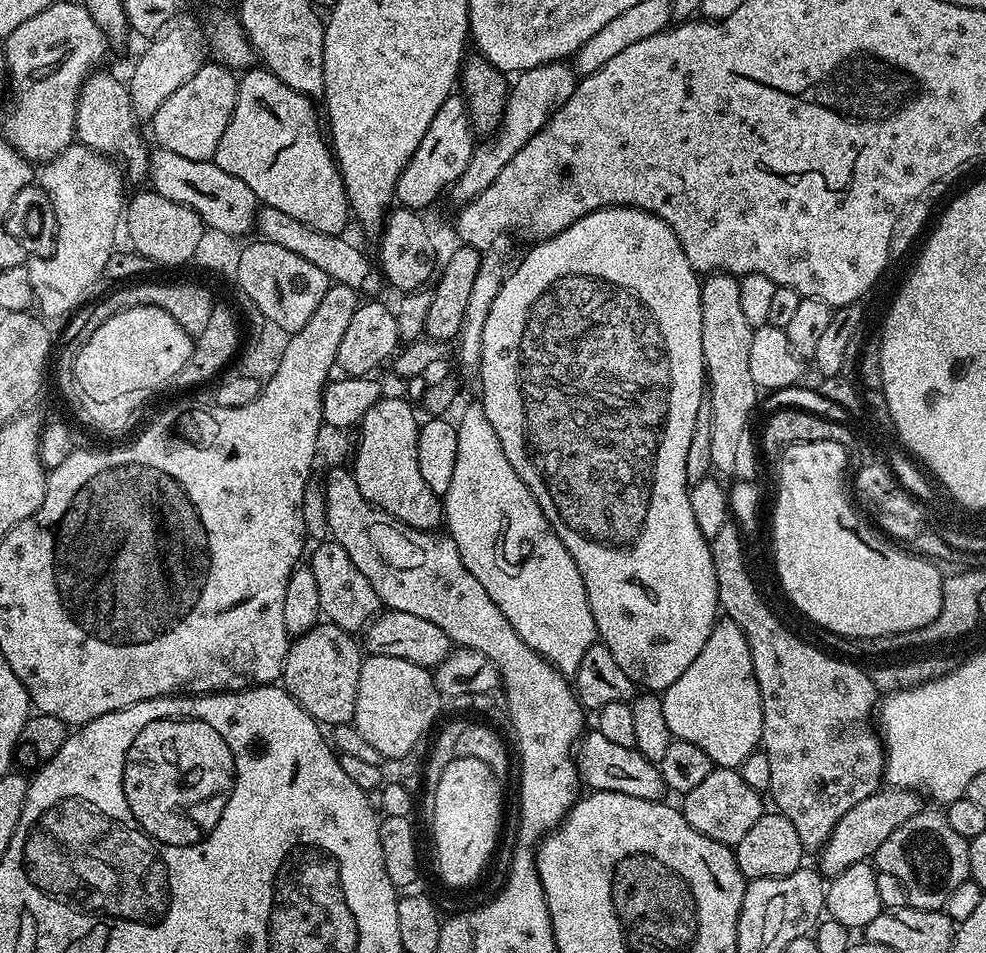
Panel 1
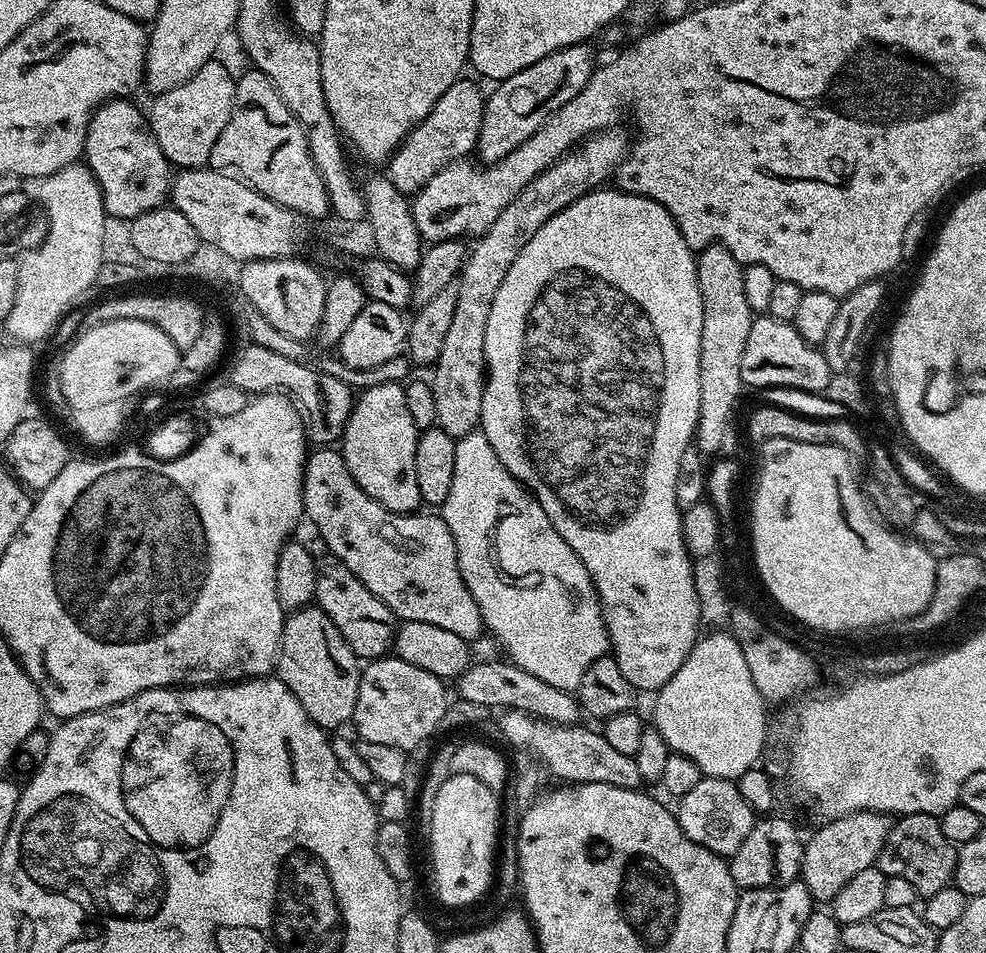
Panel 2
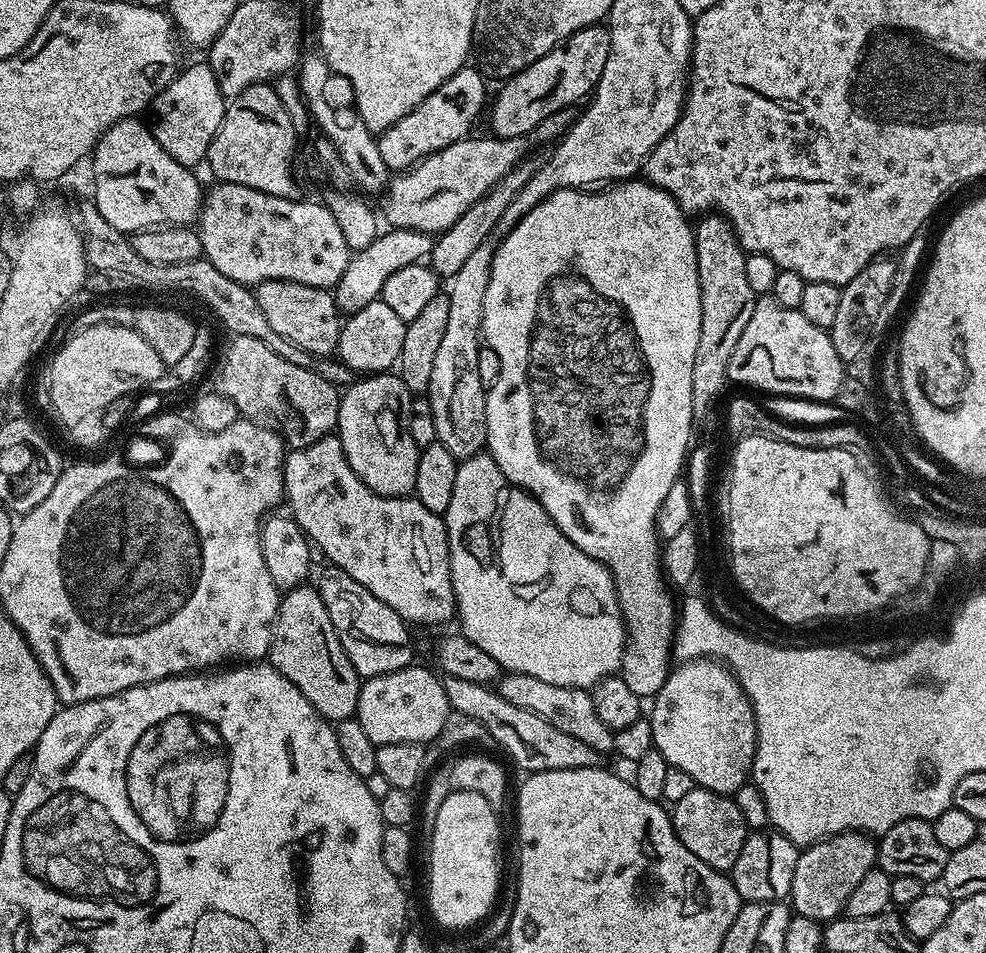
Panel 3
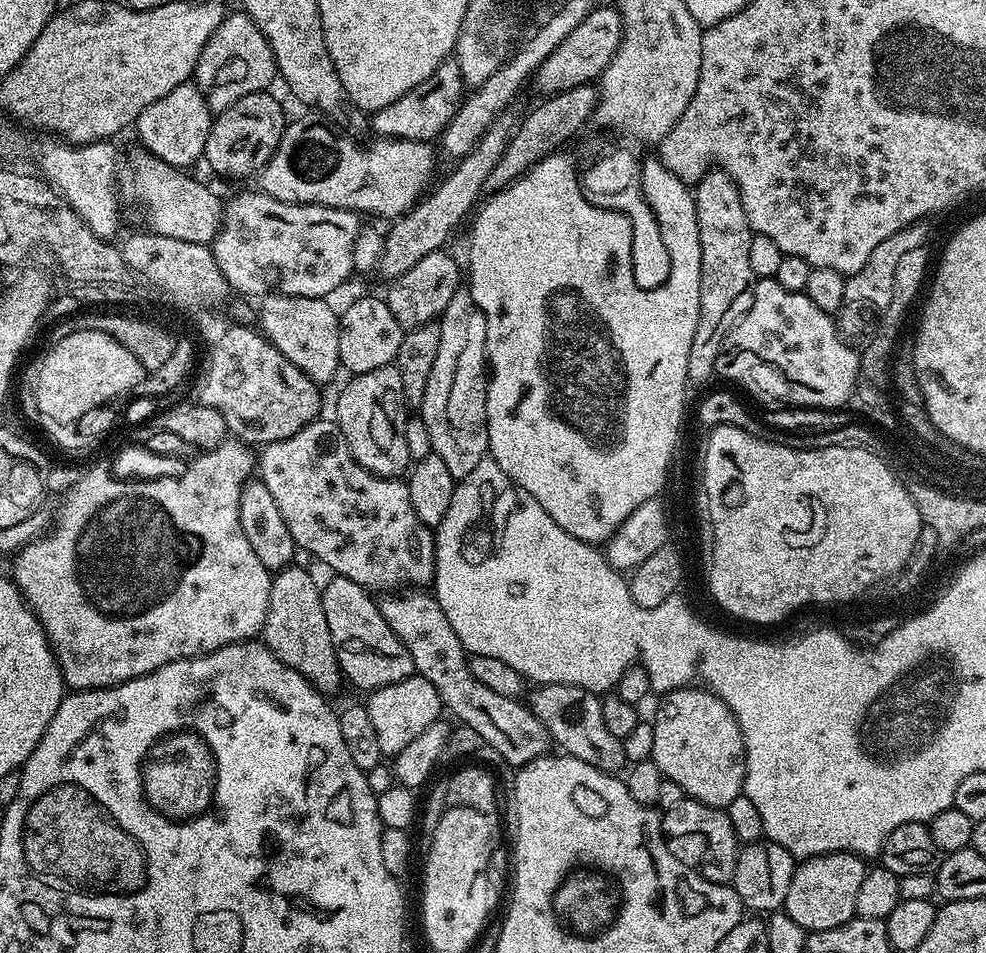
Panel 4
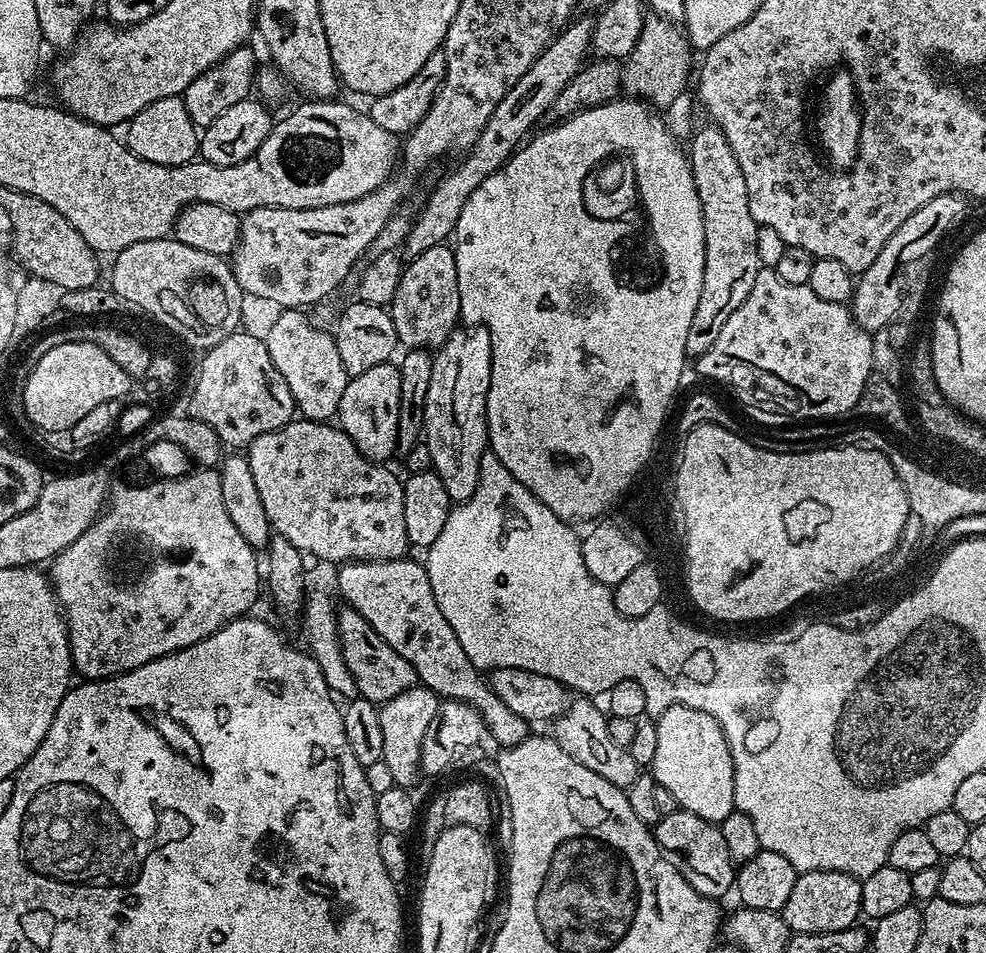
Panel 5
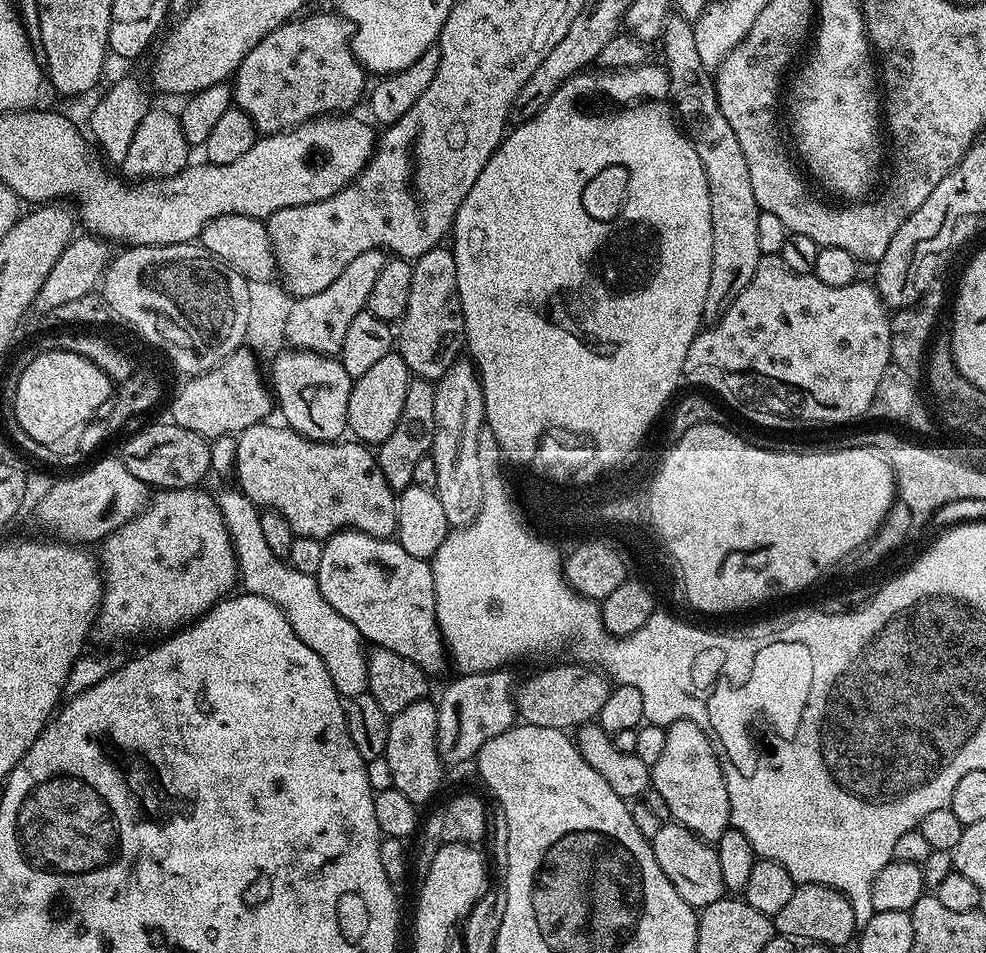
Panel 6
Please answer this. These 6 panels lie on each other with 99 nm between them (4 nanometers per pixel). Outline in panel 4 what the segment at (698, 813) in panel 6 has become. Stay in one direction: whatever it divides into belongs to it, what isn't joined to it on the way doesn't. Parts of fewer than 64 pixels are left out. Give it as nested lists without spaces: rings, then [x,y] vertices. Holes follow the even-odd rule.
[[[703,686],[675,688],[663,697],[656,720],[651,721],[654,730],[654,750],[652,761],[666,780],[676,782],[685,797],[709,804],[715,808],[728,809],[734,798],[742,795],[744,790],[744,743],[742,730],[734,714],[722,698],[718,698]]]

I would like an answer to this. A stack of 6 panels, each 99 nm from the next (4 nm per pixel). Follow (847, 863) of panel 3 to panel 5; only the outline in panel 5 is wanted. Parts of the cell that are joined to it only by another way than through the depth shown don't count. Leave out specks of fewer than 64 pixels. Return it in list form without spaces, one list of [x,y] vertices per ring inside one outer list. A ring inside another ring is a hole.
[[[814,870],[801,872],[794,882],[794,890],[790,890],[790,898],[786,898],[786,906],[782,913],[789,933],[829,932],[830,930],[846,930],[861,919],[862,886],[857,877],[834,870]]]

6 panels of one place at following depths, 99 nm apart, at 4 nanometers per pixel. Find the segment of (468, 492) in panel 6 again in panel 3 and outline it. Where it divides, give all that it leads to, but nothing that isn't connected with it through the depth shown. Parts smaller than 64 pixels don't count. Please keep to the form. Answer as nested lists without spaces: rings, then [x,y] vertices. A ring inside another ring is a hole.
[[[485,242],[470,254],[470,258],[466,258],[458,274],[447,277],[450,318],[446,321],[446,334],[438,345],[438,355],[434,357],[434,370],[430,370],[426,393],[428,408],[432,411],[432,428],[436,431],[435,439],[446,446],[458,462],[483,453],[488,442],[486,384],[480,381],[480,348],[482,306],[486,298],[486,282],[490,282],[493,255],[493,245]]]

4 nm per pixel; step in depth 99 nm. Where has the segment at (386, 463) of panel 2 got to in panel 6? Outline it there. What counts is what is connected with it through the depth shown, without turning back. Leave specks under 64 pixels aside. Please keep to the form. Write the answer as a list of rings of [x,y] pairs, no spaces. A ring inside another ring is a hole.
[[[396,350],[388,352],[386,358],[366,370],[366,374],[353,379],[348,403],[348,432],[359,443],[379,446],[386,442],[386,438],[390,438],[390,434],[394,434],[394,426],[398,426],[398,418],[402,418],[402,402],[406,402],[409,379],[406,362]]]

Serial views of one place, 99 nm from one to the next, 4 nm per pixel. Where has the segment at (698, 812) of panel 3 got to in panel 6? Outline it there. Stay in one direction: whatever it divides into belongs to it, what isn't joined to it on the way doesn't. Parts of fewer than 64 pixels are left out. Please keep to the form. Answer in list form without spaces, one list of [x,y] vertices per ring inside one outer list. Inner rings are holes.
[[[667,822],[661,823],[658,834],[654,834],[650,843],[654,850],[654,858],[658,858],[658,866],[662,866],[662,874],[666,874],[670,882],[674,882],[674,890],[678,890],[678,895],[691,908],[705,908],[710,906],[710,902],[718,902],[725,895],[718,854],[709,841],[701,840],[686,826]]]

